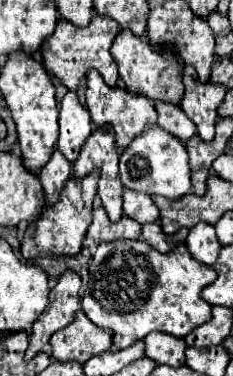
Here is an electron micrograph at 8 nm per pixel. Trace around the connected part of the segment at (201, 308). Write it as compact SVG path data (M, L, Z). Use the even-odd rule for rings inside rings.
M143 240L97 246L89 262L87 292L81 306L93 324L113 332L113 346L117 350L143 340L153 330L185 338L197 326L211 320L211 304L203 302L199 294L215 282L217 274L213 268L195 262L185 248L185 244L179 244L171 254L159 254Z

